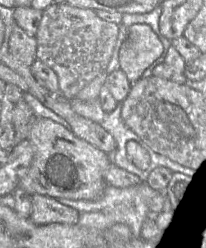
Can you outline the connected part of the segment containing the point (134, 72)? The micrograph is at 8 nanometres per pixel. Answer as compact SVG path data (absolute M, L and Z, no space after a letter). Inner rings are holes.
M134 24L128 28L127 37L119 51L120 69L133 85L163 51L162 41L149 25Z

